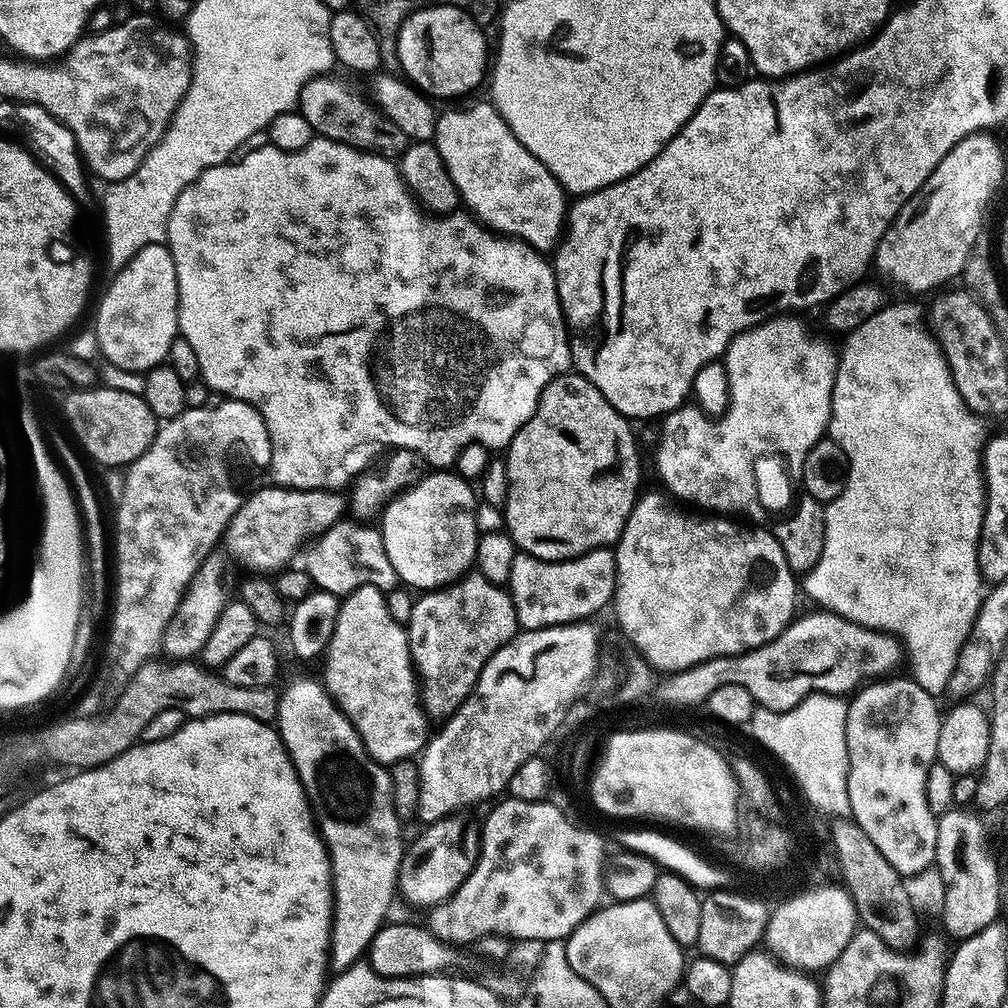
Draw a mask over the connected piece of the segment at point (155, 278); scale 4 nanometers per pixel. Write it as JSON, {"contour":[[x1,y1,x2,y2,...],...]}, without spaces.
{"contour":[[167,243,146,246,138,250,138,254,130,258,127,266,113,276,116,277,105,290,100,300,100,309,96,312,94,331,99,344,99,355,109,364,144,374,149,368,163,365,168,360,171,344,178,337,178,274,174,270,174,258]]}

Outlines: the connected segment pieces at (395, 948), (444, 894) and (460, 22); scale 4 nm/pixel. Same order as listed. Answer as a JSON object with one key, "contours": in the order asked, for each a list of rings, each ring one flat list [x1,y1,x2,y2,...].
{"contours":[[[387,923,380,928,366,953,368,966,388,979,408,979,411,976,430,976,453,971,464,958,455,945,440,940,425,925]],[[463,815,447,816,445,820,435,820,427,825,424,833,404,849,400,863,398,892,408,904,416,908,431,910,437,904,450,899,458,886,472,873,472,867,480,857,481,829,464,821]],[[451,2,433,3,430,8,410,14,410,18,406,18,406,22,400,27,400,33,394,41,396,56,400,59,399,71,429,97,464,96,467,92,474,91,483,80,485,83,486,73,490,68,490,48,488,52,484,35,485,29,478,27,465,12,458,10]]]}

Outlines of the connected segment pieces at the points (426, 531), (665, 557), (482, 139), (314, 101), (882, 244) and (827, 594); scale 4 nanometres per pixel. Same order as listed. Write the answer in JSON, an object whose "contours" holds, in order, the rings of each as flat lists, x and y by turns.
{"contours":[[[432,470,384,505,378,527,401,585,412,590,445,588,475,565,478,492,472,487,455,470]],[[644,490,637,496,634,510,630,510,630,518,626,518,626,526,620,535,620,543,614,548,616,553,614,609,616,608,616,620,620,623,621,630,628,635,629,642,627,643,637,650,652,668,671,674,706,662,710,658,738,656,742,652,748,652,751,648,757,648,778,638,778,634,782,634,782,630,792,623,798,612,796,609,798,576,790,570,786,562,786,554,782,554,782,546,778,546,776,541,775,531,768,529,767,532,766,529,760,528,764,526,749,526,747,523,737,522,723,514,697,514,695,511,685,510,667,491,659,491]],[[484,100,437,115,434,143,438,154,442,154,442,162,463,207,484,227,499,235,523,240,537,252,551,253,566,231,569,193,558,178,514,138,514,130,510,130,496,105]],[[336,74,315,76,306,86,302,86,302,94,298,111,310,122,316,136,324,136,327,140,349,144,363,152,372,152,375,156,399,158,410,143,408,136,381,108,377,108,371,99,368,100,356,88,351,88]],[[979,132,979,133,976,133,973,136,967,136,966,138,964,138,962,140,962,142,958,142,958,146,954,146,954,150,950,150,950,154,946,154,946,158,942,158,942,162,938,162,938,166,934,166,934,170,930,174,930,178,926,178,926,182,922,182,922,186,920,187,920,189,917,190,917,192,914,193,910,197,910,199,907,200,907,202,905,202,905,204,902,206,902,210,894,218,894,222,886,230,886,234,882,234,882,238,880,239,880,241,878,242,878,246,876,247,876,254,875,254,875,257,874,257,874,268,877,268,877,270,880,271,880,276,881,276,882,279,889,280,889,282,892,283,894,287,901,288,901,290,904,291,904,292,928,292,928,291,931,290,931,288,936,288,937,287,936,289,939,289,941,286,944,286,944,285,939,286,939,284,944,284,944,283,947,282,947,280,954,279,955,276,956,276,956,279,957,279,957,277,959,277,961,275,961,273,963,273,964,267,966,266,966,262,970,258,970,254,972,253,973,248,976,247,978,241,981,239,980,231,982,231,983,228,984,228,984,220,983,220,984,211,987,210,988,203,991,202,992,195,994,195,995,192,996,192,996,187,998,187,999,184,1002,183,1003,180,1004,180,1004,156,1003,156,1002,153,1000,153,999,142,996,141,995,138,992,137,992,136,995,136,995,135,989,134,988,132]],[[885,303,870,318,866,318,857,329,843,337,844,349,838,352,836,381,832,395,832,413,827,435,844,451,848,459,848,477,842,490,824,504,826,518,826,546,822,546,822,558,809,570,802,580,802,592,813,600,813,605,838,614,855,624,877,628,880,632,891,632,902,641,906,658,912,662,911,679,922,686,931,696,940,698,948,692,948,683,956,669,964,639,968,636,976,615,980,612,982,577,978,564,978,546,985,509,984,474,981,472,981,453,986,443,985,421,969,410,962,402,962,394,954,386,954,378,948,369,946,358,936,344,922,319,922,308,916,304]]]}

